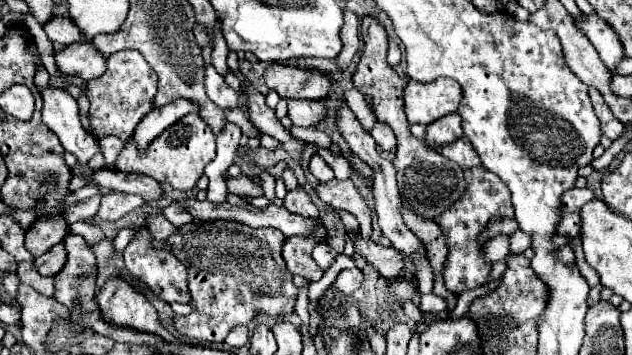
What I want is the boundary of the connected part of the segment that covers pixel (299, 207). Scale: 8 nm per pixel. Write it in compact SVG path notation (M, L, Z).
M303 187L287 191L283 201L285 201L285 209L289 209L291 213L297 213L303 217L319 217L319 209L315 207L315 203L311 201L311 197Z

